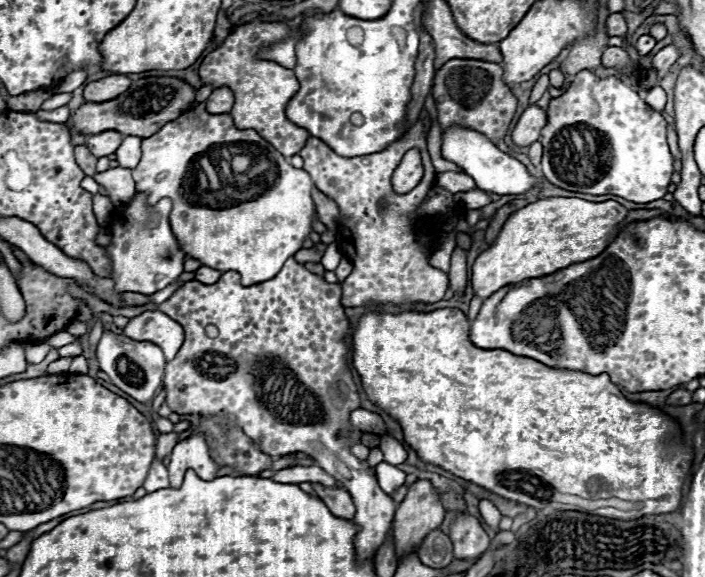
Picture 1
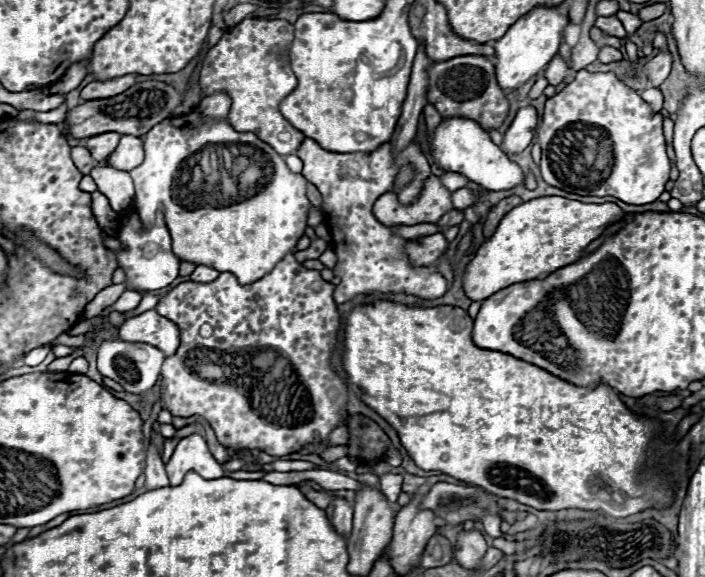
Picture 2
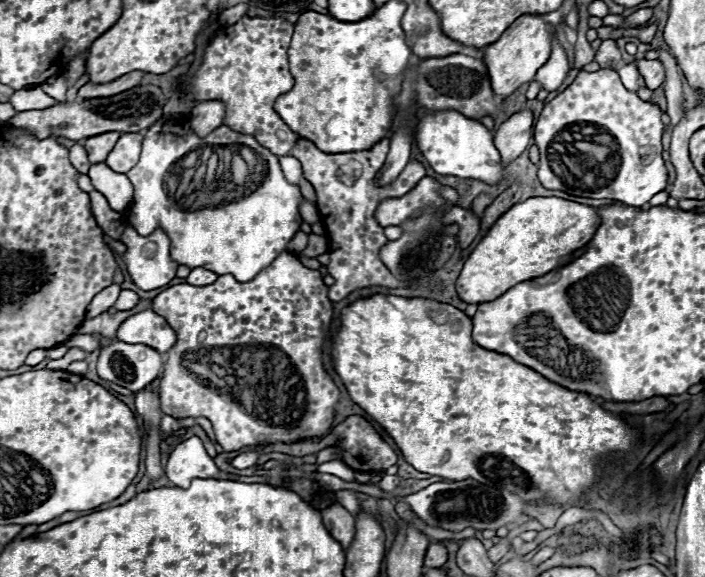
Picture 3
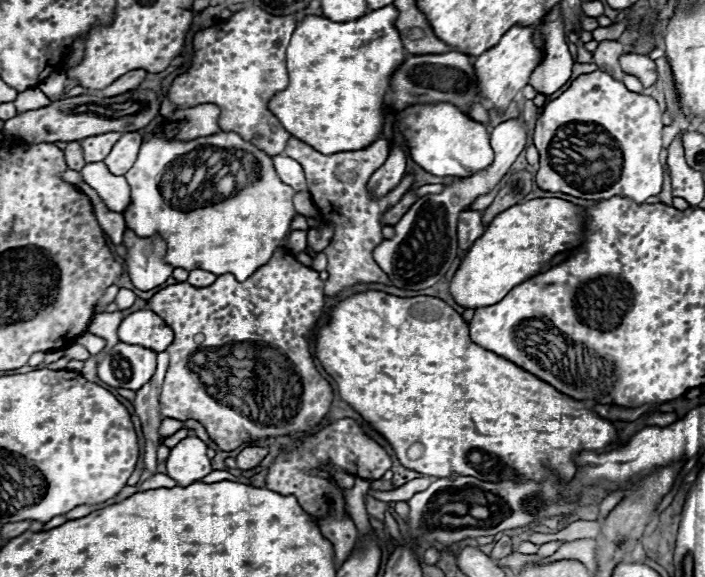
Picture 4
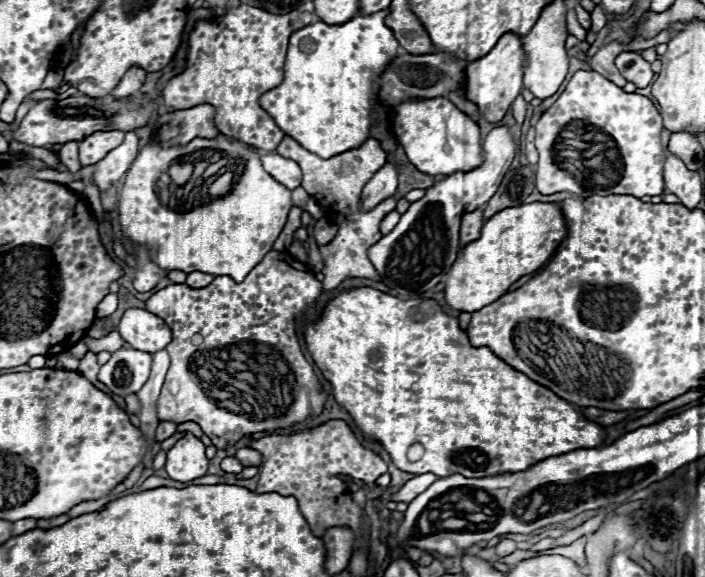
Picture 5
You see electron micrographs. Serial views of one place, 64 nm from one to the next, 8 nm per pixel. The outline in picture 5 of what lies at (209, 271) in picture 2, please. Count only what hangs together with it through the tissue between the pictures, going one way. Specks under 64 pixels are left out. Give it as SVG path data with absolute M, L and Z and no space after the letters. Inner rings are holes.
M190 272L188 278L186 278L186 284L188 284L190 288L204 288L204 286L208 286L212 280L214 280L214 276L210 276L210 274Z

